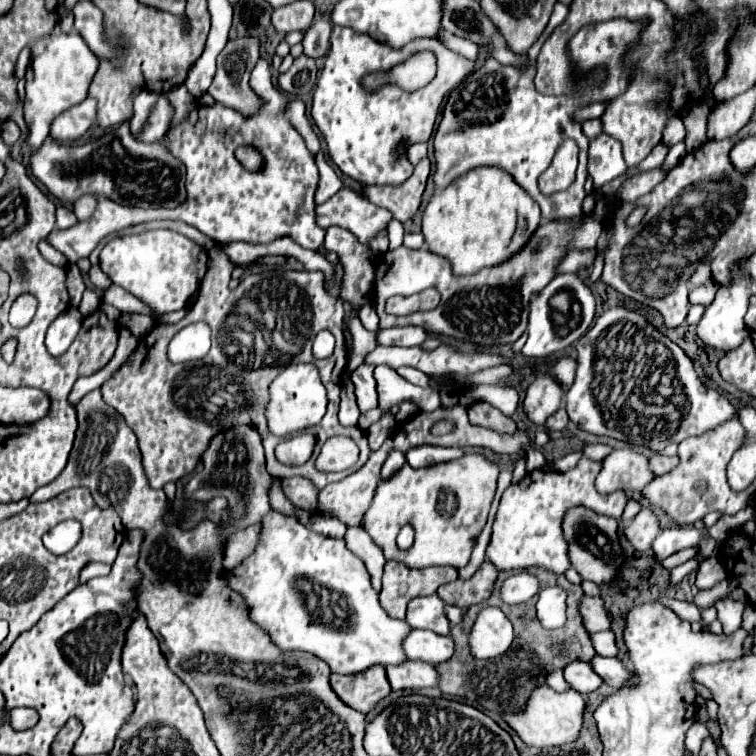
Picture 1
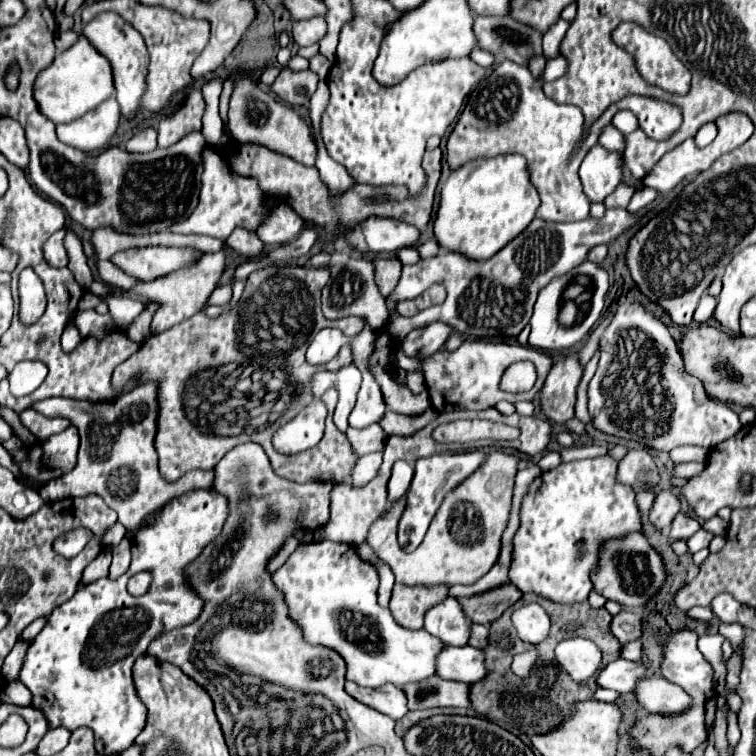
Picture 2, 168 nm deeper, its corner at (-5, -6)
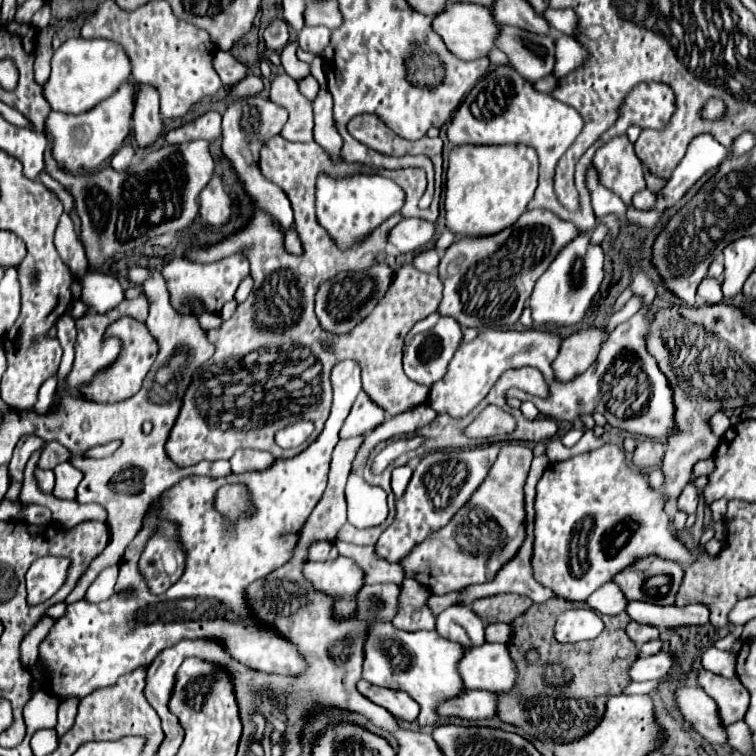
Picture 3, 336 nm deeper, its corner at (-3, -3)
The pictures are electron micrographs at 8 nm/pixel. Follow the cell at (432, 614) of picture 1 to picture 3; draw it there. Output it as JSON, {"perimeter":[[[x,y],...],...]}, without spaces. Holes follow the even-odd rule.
{"perimeter":[[[453,605],[437,615],[437,633],[449,641],[457,641],[465,647],[485,643],[485,625],[473,613],[471,607]]]}

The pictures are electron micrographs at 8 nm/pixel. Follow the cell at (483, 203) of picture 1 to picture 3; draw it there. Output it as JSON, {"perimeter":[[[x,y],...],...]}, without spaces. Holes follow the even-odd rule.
{"perimeter":[[[517,143],[517,145],[459,145],[449,153],[449,169],[447,169],[447,185],[445,185],[445,223],[455,235],[493,235],[501,229],[513,225],[519,215],[525,211],[537,189],[537,171],[539,159],[533,147]]]}

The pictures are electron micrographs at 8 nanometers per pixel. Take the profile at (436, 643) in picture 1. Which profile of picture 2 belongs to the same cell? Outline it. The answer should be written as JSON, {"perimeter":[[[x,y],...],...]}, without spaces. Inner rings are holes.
{"perimeter":[[[445,646],[443,652],[439,652],[435,668],[441,678],[465,684],[483,680],[487,674],[483,664],[483,652],[473,646]]]}

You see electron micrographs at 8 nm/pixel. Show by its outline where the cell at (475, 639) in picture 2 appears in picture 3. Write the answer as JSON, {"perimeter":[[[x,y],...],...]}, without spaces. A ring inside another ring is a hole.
{"perimeter":[[[493,623],[493,625],[487,625],[485,629],[485,639],[487,641],[499,641],[499,643],[507,643],[511,637],[511,627],[505,625],[505,623]]]}

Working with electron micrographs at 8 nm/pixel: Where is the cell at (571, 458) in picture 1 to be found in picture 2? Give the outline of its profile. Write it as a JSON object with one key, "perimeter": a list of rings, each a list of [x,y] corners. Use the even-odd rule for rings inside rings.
{"perimeter":[[[550,451],[539,462],[538,466],[542,472],[547,472],[561,464],[561,456],[558,451]]]}

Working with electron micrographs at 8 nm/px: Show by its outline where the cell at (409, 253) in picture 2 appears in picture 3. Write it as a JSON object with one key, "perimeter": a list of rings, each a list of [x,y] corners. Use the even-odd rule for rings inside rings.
{"perimeter":[[[423,251],[415,257],[413,265],[419,271],[435,271],[437,265],[439,265],[439,255],[437,255],[437,251]]]}

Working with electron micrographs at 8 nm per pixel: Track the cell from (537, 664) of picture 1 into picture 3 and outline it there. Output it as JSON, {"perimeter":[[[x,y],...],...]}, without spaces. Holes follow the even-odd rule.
{"perimeter":[[[533,605],[525,617],[521,615],[511,623],[513,635],[509,641],[509,651],[517,661],[519,677],[513,691],[499,695],[497,715],[501,721],[523,729],[539,741],[569,743],[599,725],[605,713],[605,701],[611,695],[619,695],[629,683],[627,673],[639,657],[639,649],[625,633],[627,623],[631,623],[627,613],[601,615],[605,629],[599,637],[561,645],[553,635],[555,613],[549,611],[551,609],[545,605]],[[529,649],[539,653],[539,659],[533,665],[525,659]]]}

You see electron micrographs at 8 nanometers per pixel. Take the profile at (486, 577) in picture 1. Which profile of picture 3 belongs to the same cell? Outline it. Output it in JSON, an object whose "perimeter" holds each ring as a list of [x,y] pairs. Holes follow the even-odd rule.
{"perimeter":[[[501,593],[485,599],[477,599],[471,609],[485,621],[485,623],[511,623],[519,615],[523,615],[533,601],[523,595],[513,595],[513,593]]]}

